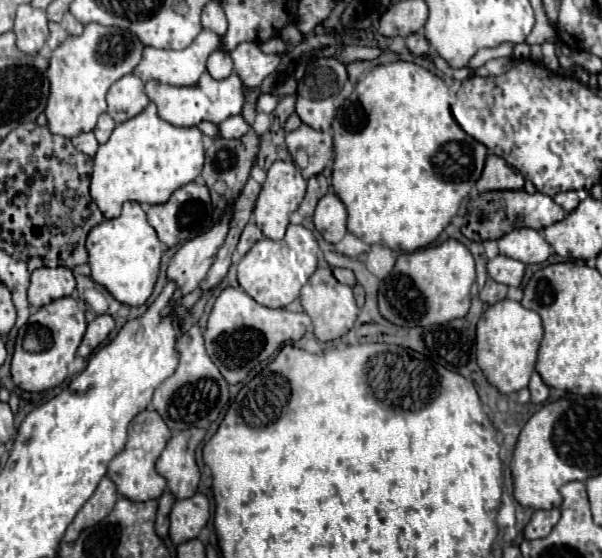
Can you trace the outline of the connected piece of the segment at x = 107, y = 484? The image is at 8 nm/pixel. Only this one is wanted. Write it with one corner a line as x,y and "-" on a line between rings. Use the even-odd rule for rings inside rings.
104,477
104,479
98,483
94,495
92,495
92,497
84,503
84,507
76,513
74,521
72,521
70,527
66,529
64,539
66,539
66,541
78,539
80,531
86,529
86,527
92,527
92,525
98,523
98,521
102,521
102,519
112,511
112,507
114,507
116,501
118,501
118,489
116,489
116,485
114,485
114,481
112,481
110,477

